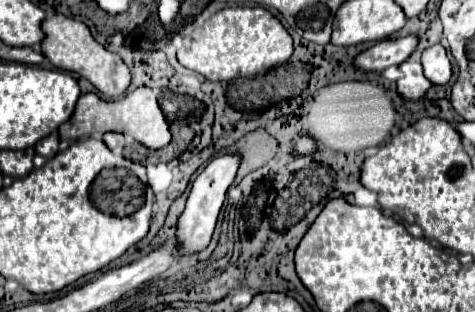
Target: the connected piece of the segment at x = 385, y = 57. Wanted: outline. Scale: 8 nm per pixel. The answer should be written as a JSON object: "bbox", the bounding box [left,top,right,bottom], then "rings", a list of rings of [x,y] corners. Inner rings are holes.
{"bbox":[354,34,420,72],"rings":[[[410,34],[404,38],[376,42],[372,48],[354,58],[354,68],[360,72],[384,72],[390,66],[400,66],[408,56],[412,56],[418,40],[420,38],[416,34]]]}

